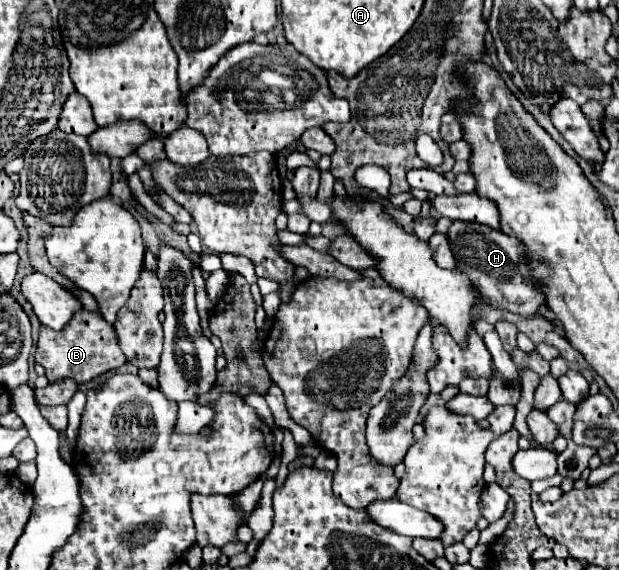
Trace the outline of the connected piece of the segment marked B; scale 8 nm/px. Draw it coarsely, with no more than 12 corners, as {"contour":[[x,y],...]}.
{"contour":[[81,308],[41,326],[35,362],[49,382],[85,384],[127,360],[115,328]]}

